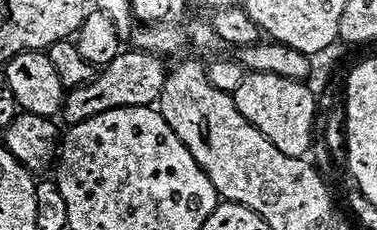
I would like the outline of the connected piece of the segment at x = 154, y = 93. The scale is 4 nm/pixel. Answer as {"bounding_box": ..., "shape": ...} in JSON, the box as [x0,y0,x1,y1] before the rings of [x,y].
{"bounding_box":[60,47,168,126],"shape":[[[137,47],[123,48],[112,59],[112,63],[101,66],[85,85],[77,85],[65,94],[60,117],[66,120],[67,126],[80,123],[92,115],[100,115],[100,111],[108,111],[116,107],[140,107],[154,105],[161,98],[162,88],[168,76],[168,65],[157,53]]]}

